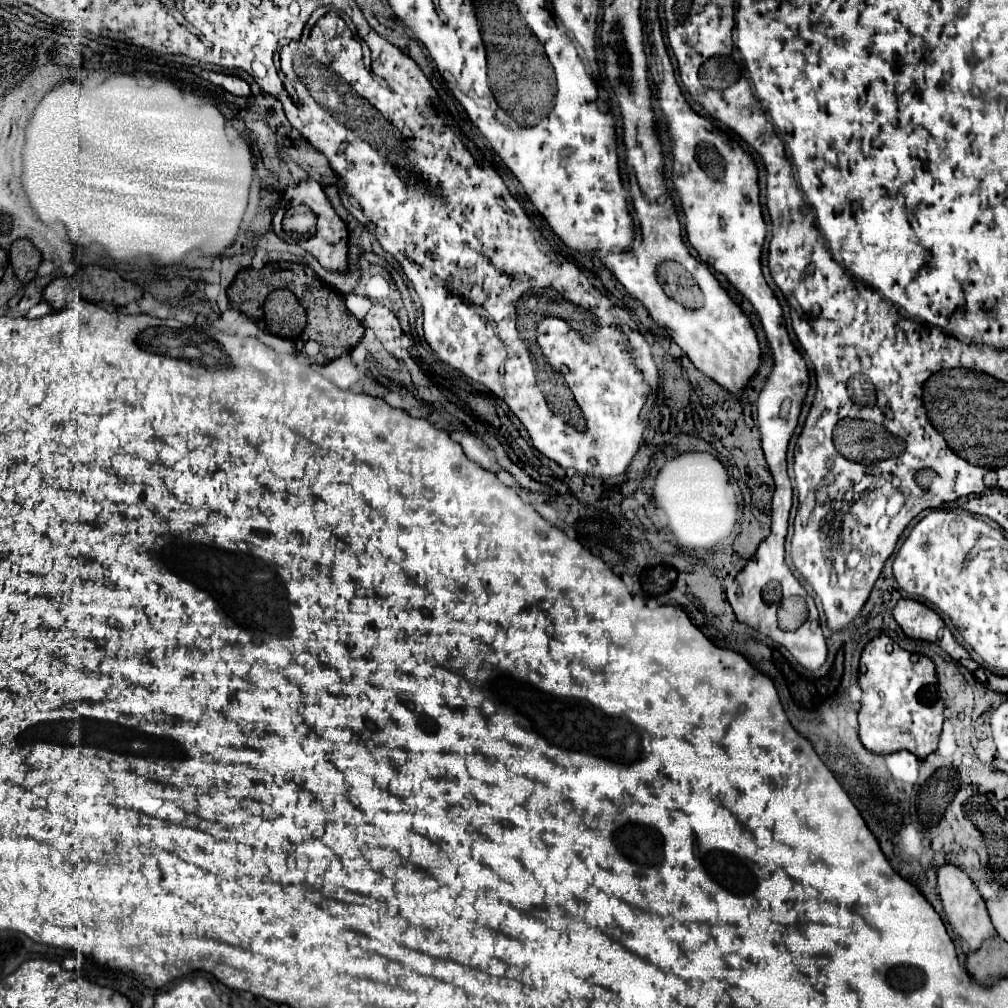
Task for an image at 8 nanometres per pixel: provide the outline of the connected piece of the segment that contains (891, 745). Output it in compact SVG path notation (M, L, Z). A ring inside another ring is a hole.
M886 635L872 639L862 651L858 677L862 689L858 735L862 745L882 755L906 749L924 759L934 753L944 721L944 703L936 683L936 669L928 657L904 651Z

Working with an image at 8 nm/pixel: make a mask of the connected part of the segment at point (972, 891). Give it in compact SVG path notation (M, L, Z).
M952 863L938 867L938 891L940 891L940 899L942 899L950 925L954 927L956 935L960 935L970 945L970 951L976 951L984 939L994 937L996 929L990 923L990 915L986 911L984 899L982 899L980 891L976 889L976 885L972 883L972 879L960 867L956 867Z

